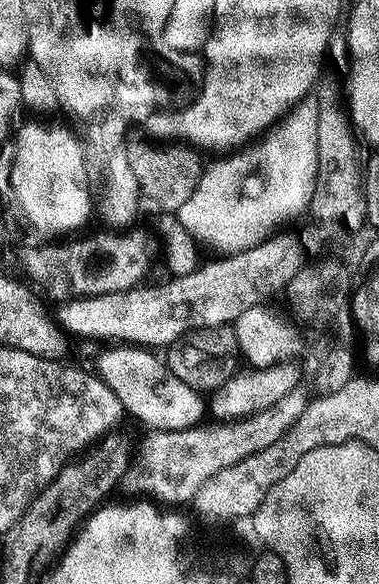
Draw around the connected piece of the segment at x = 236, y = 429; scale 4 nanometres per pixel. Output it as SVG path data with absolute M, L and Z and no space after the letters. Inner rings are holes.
M292 389L288 395L282 397L280 401L276 404L270 405L269 408L262 409L258 411L256 414L249 415L247 418L241 418L239 423L212 423L214 425L210 425L208 427L204 427L205 425L197 425L192 427L189 430L170 430L170 431L154 431L149 430L146 434L148 434L140 443L140 447L136 453L133 454L131 463L129 464L129 468L125 471L124 478L122 480L123 486L126 485L127 489L130 491L134 491L136 493L144 493L147 498L156 500L159 504L162 505L172 505L168 503L185 503L189 504L194 496L197 495L198 489L202 487L202 485L210 479L215 473L218 473L221 469L229 468L230 465L237 464L238 461L244 460L246 457L250 457L254 453L258 453L262 449L266 449L266 445L274 445L274 441L278 441L282 438L285 433L288 432L290 428L294 425L294 421L301 415L303 411L306 410L308 404L310 402L309 396L304 396L302 392L298 391L298 389Z

